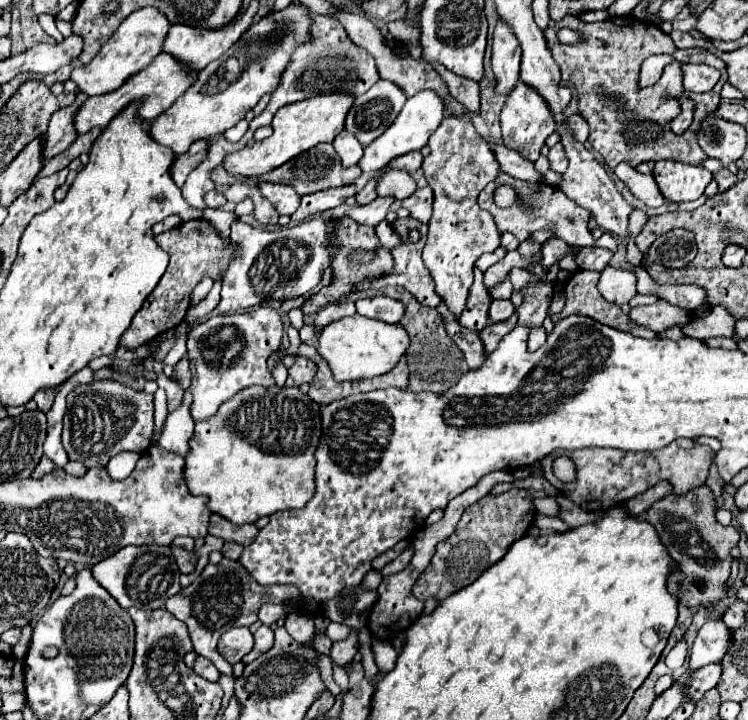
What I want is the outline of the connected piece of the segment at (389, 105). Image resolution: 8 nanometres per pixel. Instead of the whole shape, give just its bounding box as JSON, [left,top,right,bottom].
[345,79,405,147]

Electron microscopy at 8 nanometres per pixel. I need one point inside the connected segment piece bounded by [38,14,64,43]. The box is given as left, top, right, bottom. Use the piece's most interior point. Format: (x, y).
(47, 22)

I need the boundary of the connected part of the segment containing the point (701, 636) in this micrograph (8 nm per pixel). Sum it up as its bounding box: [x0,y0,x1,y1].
[685,619,731,675]

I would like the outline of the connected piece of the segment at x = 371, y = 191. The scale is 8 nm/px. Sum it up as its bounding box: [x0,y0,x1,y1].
[355,177,377,205]

